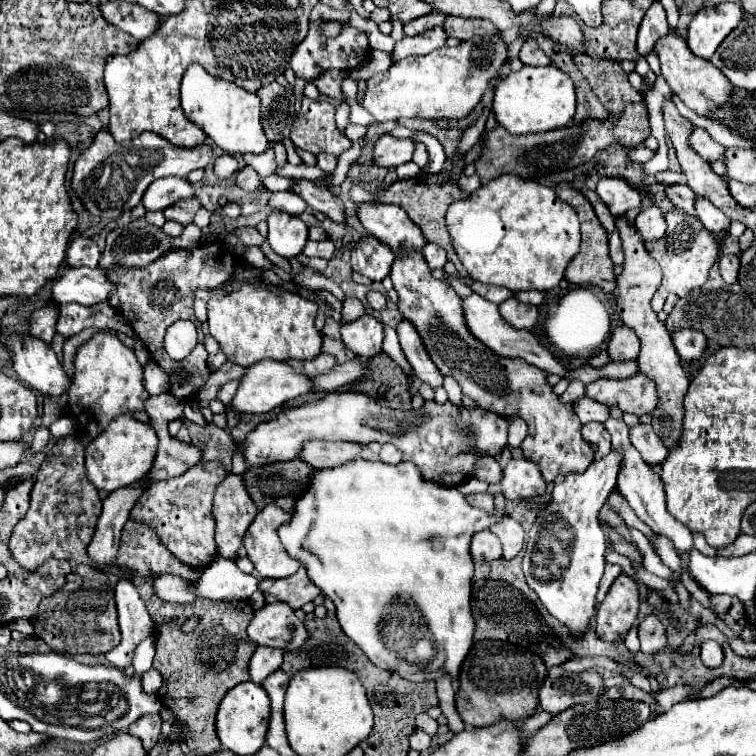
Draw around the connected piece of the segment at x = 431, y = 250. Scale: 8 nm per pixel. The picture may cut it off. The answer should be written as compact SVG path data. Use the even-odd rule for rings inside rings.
M428 243L428 245L422 249L422 255L424 255L426 263L430 265L430 269L444 267L444 263L446 263L446 251L444 251L440 245Z

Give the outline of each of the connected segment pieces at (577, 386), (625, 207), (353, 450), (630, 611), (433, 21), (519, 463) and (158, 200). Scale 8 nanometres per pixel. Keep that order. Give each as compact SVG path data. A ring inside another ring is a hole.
M574 379L574 381L570 381L570 387L560 395L560 401L566 405L566 403L572 403L574 399L578 399L582 395L584 395L584 383Z
M600 179L596 193L608 205L614 217L626 215L630 209L636 209L640 205L638 191L634 187L628 187L628 183L622 183L622 179Z
M310 441L304 445L300 459L316 469L324 469L324 467L338 467L340 463L348 463L356 459L360 451L362 451L362 445L358 443Z
M626 573L612 583L606 599L600 603L596 613L596 633L608 643L624 641L628 629L636 621L640 607L640 591L632 577Z
M430 13L430 15L424 15L424 17L420 17L420 19L414 19L414 21L406 23L406 25L404 25L404 33L406 33L408 37L412 37L412 35L424 33L424 31L436 27L436 25L442 25L442 23L444 23L444 15L442 15L442 13Z
M510 459L504 469L500 487L506 499L532 499L544 495L548 483L542 477L538 463L530 459Z
M164 177L164 179L156 179L156 183L148 187L142 205L146 207L146 211L164 211L172 203L178 203L182 199L192 199L192 197L194 197L194 187L188 179Z

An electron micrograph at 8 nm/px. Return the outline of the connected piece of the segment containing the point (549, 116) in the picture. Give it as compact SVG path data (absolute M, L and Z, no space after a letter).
M524 65L520 71L512 71L498 83L494 91L492 111L498 125L502 125L512 135L540 133L566 127L576 111L574 83L564 71L560 71L554 65L546 67Z

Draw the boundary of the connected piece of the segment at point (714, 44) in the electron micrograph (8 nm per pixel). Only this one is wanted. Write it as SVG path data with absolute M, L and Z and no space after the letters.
M732 1L700 9L688 25L686 43L690 51L702 59L710 59L726 35L740 23L742 13L742 7Z

